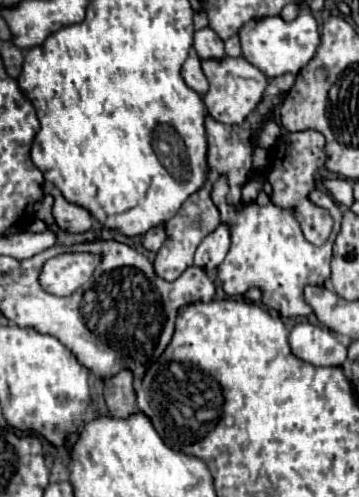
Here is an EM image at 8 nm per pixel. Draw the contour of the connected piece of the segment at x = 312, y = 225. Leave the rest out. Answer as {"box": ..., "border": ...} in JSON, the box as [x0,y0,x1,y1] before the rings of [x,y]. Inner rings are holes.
{"box":[266,130,332,246],"border":[[[318,130],[286,132],[282,136],[282,140],[276,144],[270,168],[266,172],[266,178],[272,184],[270,200],[280,208],[290,210],[298,218],[304,238],[316,246],[322,246],[332,232],[330,212],[326,208],[316,206],[310,200],[310,192],[316,188],[318,170],[322,170],[326,166],[326,162],[328,162],[328,154],[326,154],[326,140],[324,140],[322,132],[318,132]]]}

